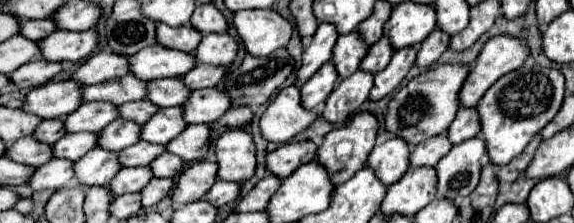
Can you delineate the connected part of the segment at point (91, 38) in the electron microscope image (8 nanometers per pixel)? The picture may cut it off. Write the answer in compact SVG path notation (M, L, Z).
M93 29L89 31L53 31L49 37L41 39L39 43L41 57L45 61L63 63L63 61L81 61L89 53L95 51L97 45L97 33Z

